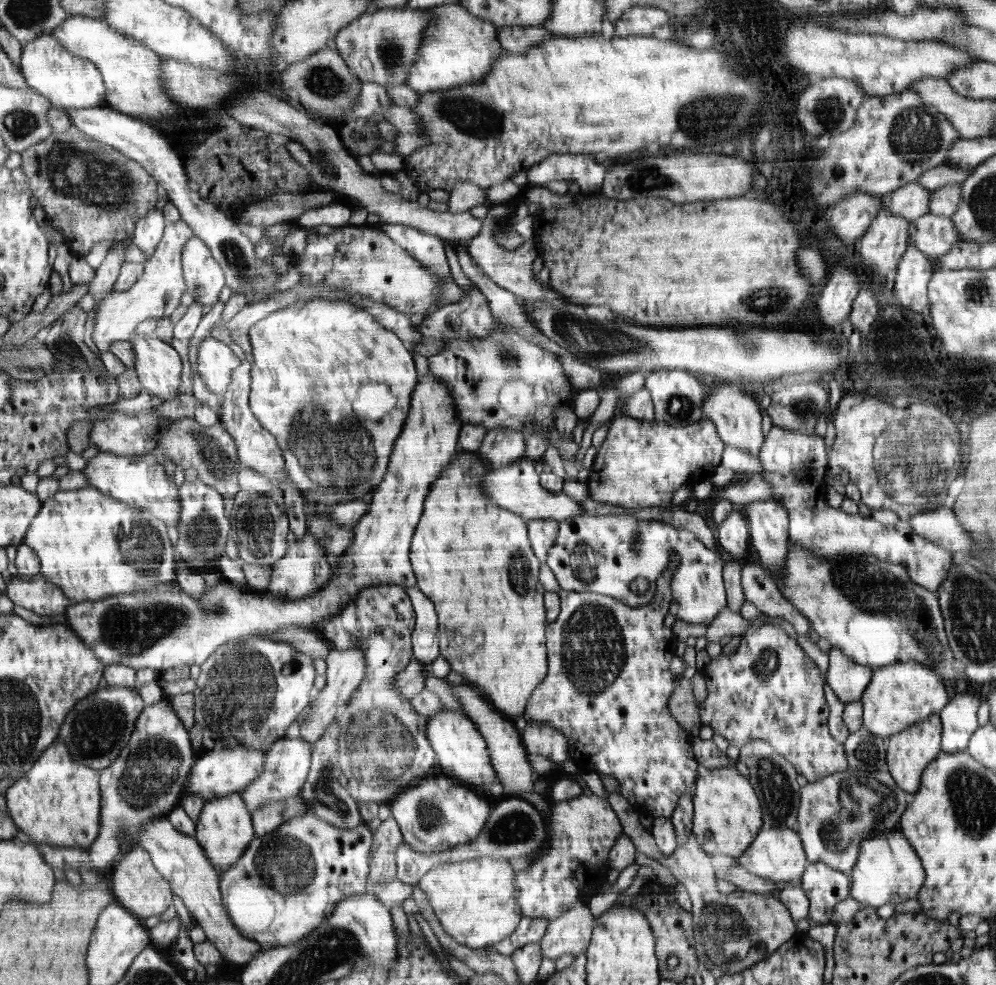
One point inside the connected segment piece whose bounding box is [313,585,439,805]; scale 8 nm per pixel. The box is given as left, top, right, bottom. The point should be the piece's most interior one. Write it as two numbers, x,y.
385,749

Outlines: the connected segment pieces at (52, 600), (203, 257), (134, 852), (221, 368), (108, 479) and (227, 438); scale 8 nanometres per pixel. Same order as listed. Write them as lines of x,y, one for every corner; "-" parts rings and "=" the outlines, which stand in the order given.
24,579
8,582
6,594
6,598
14,605
22,606
40,616
62,614
72,604
68,600
68,596
62,594
62,590
58,590
56,586
46,584
46,582
33,582
=
194,235
182,248
180,263
186,290
192,294
195,301
204,306
218,303
218,296
228,280
211,248
=
142,847
130,849
122,855
112,867
114,878
114,894
117,895
118,903
128,910
134,911
139,917
161,915
172,904
172,887
169,879
154,866
150,853
=
208,336
198,346
197,364
197,376
208,389
222,396
229,388
230,374
240,366
240,358
227,344
=
101,452
88,463
83,470
88,480
88,487
103,490
114,498
122,499
130,505
136,505
140,509
148,509
151,513
172,528
172,532
180,516
182,516
181,492
173,479
169,479
164,466
156,462
156,457
151,453
147,455
118,456
=
182,417
166,425
166,429
162,429
160,435
162,438
160,443
157,443
156,450
163,448
164,458
172,460
174,466
180,466
182,470
194,468
198,479
213,486
217,491
226,495
226,498
234,498
234,494
240,491
238,475
242,464
238,458
234,438
220,423
204,427
195,418

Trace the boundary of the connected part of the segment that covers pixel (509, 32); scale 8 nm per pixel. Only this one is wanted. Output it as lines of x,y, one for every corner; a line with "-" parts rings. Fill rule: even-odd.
504,25
497,28
498,42
506,51
522,53
534,45
542,44
542,41
555,35
550,30
528,25

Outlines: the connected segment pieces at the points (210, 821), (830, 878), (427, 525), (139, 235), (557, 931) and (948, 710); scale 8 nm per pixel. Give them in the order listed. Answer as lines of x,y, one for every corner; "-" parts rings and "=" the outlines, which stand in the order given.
238,793
206,800
195,824
194,837
205,848
205,854
209,861
219,872
224,872
233,866
234,862
249,848
250,842
256,836
256,831
252,830
246,802
=
825,862
809,863
809,865
806,866
804,874
801,876
799,883
809,900
808,919
811,923
816,925
831,923
836,904
842,901
842,899
848,899
848,897
850,897
850,875
830,868
=
459,450
441,477
433,482
409,557
417,575
417,587
436,604
440,655
488,700
496,713
515,721
524,717
529,698
549,673
546,590
540,581
542,563
533,550
527,520
498,507
486,494
483,482
490,470
480,457
478,452
=
160,198
158,210
154,210
142,218
137,224
136,233
133,235
132,243
146,254
147,261
156,252
165,230
166,221
162,212
165,204
165,198
=
586,902
574,905
556,920
549,922
546,934
544,934
540,942
543,957
555,960
565,955
571,955
575,958
581,953
586,954
596,926
597,916
593,914
=
959,694
949,700
939,713
941,717
942,751
966,751
972,734
979,728
977,711
979,700
974,696

